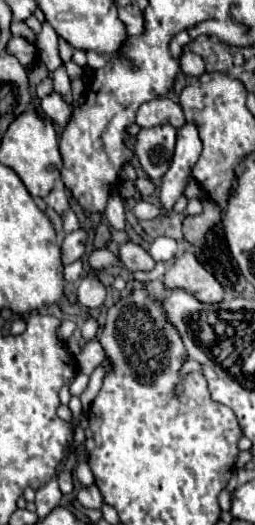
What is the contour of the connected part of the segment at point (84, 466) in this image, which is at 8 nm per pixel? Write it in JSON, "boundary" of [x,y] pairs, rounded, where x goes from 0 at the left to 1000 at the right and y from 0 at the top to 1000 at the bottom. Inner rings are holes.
{"boundary":[[[314,869],[306,886],[294,891],[294,901],[298,912],[325,926],[357,926],[369,920],[369,907],[345,886],[337,869]]]}

